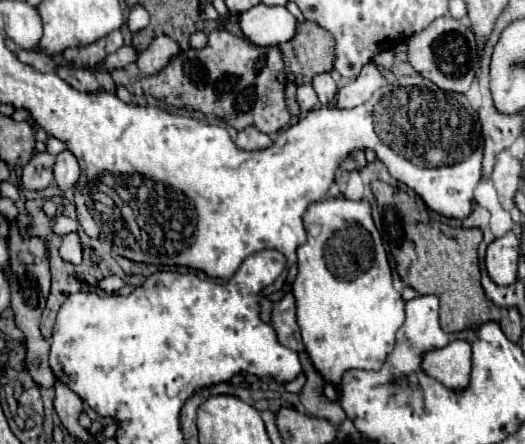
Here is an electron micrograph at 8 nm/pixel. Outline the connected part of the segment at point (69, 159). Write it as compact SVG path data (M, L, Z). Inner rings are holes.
M61 151L57 155L55 167L53 167L53 175L55 175L55 183L59 189L69 189L77 183L79 179L79 163L75 159L75 155L71 151Z

